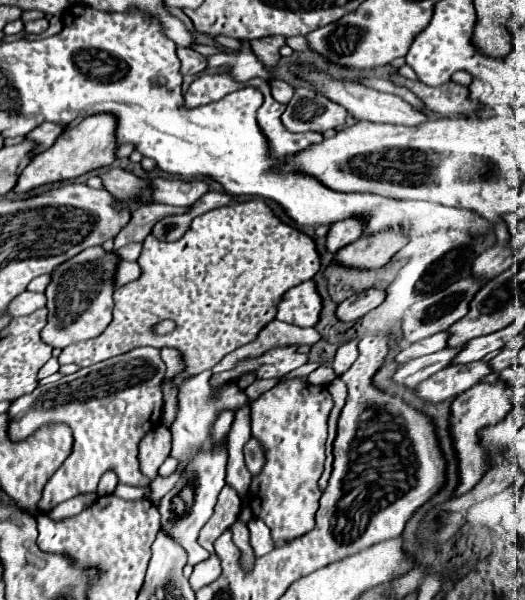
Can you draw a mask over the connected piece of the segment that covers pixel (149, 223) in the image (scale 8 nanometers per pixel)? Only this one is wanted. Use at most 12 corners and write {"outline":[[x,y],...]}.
{"outline":[[160,203],[134,209],[130,225],[114,239],[114,249],[150,235],[154,221],[184,213]]}

